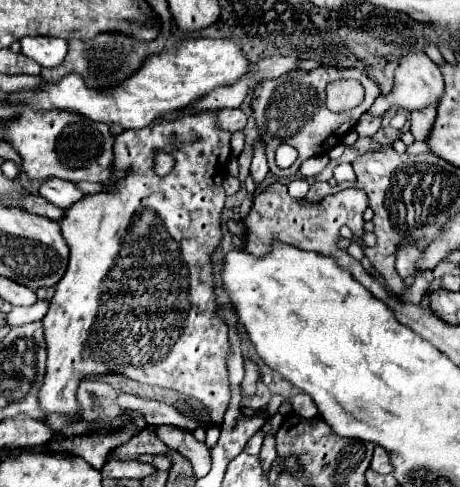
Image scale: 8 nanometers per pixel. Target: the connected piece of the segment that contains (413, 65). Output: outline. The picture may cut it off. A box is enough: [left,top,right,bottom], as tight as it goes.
[367,53,443,117]

